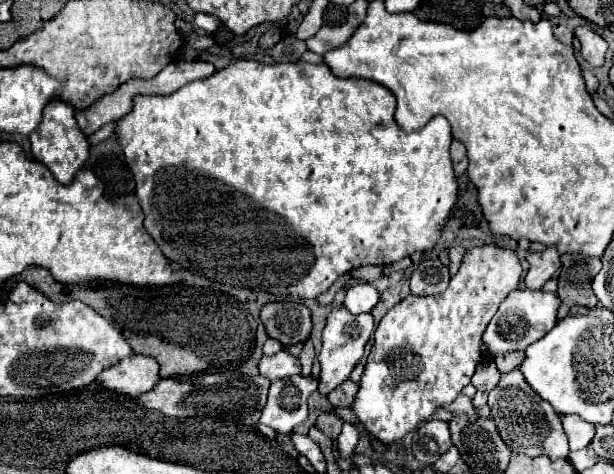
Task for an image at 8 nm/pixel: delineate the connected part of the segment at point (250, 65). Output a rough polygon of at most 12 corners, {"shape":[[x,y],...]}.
{"shape":[[323,63],[137,95],[143,225],[317,299],[433,249],[447,119]]}

